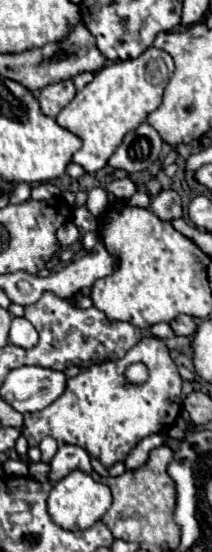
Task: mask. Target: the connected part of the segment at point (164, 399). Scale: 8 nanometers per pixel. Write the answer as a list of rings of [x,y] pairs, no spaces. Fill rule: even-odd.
[[[146,336],[140,340],[140,344],[136,344],[132,350],[128,350],[128,354],[124,358],[94,364],[88,370],[80,372],[78,376],[68,378],[68,388],[66,388],[64,396],[60,396],[60,400],[52,402],[48,408],[44,408],[40,412],[24,414],[24,436],[28,440],[28,446],[38,446],[44,436],[52,436],[56,442],[76,444],[76,446],[84,448],[90,456],[98,458],[106,468],[110,468],[112,464],[122,462],[126,458],[126,454],[130,452],[130,448],[134,448],[142,438],[150,436],[154,432],[168,430],[180,414],[180,402],[182,402],[182,378],[178,374],[174,360],[170,358],[168,346],[164,344],[164,340],[160,340],[156,336]],[[136,362],[146,364],[146,368],[150,372],[150,376],[144,384],[130,384],[126,380],[126,368]]]

